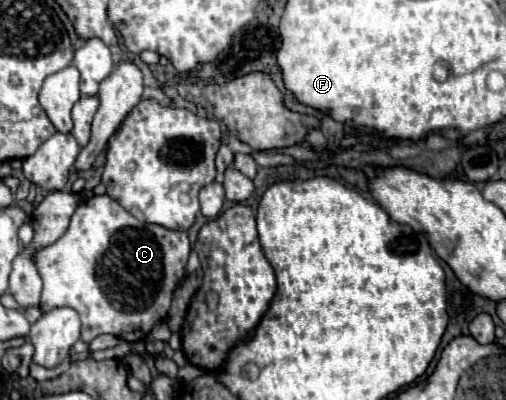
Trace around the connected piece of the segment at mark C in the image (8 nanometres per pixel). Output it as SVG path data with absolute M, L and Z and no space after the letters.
M92 196L80 202L70 218L68 230L50 246L38 252L38 274L44 282L42 288L42 312L50 312L60 306L74 308L82 320L80 340L90 344L100 334L114 334L126 342L144 340L152 326L168 316L174 288L184 278L186 262L190 254L190 242L186 230L168 230L158 224L144 224L130 216L110 196Z

